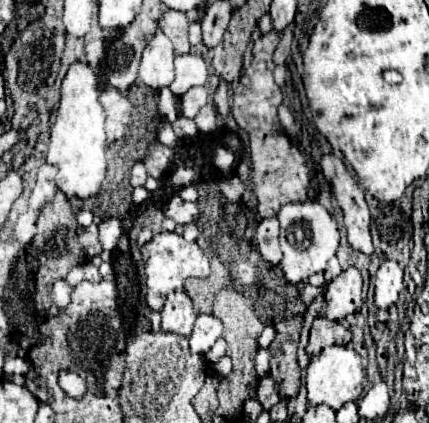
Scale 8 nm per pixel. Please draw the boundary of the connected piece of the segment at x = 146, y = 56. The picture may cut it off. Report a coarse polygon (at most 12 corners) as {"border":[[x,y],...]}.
{"border":[[162,31],[142,53],[140,81],[152,89],[174,81],[174,47]]}

